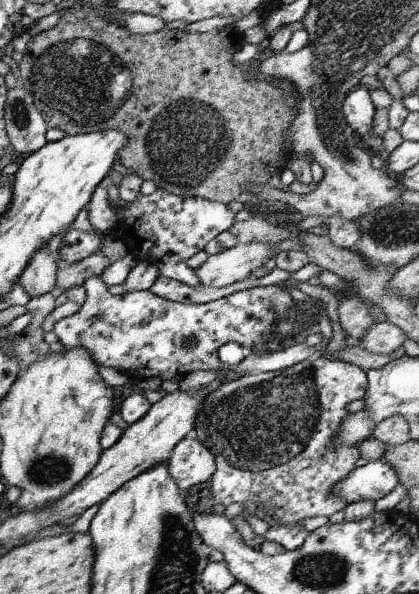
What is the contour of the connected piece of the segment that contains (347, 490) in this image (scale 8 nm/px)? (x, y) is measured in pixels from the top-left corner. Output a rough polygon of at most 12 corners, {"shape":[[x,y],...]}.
{"shape":[[383,460],[354,467],[330,491],[346,505],[375,503],[397,484]]}

